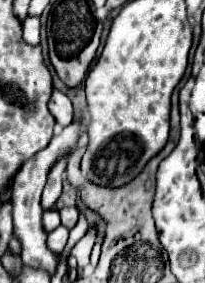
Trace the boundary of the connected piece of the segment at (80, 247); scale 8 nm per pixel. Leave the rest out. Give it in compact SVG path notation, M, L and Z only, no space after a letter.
M91 225L87 229L87 233L73 245L71 249L71 255L77 259L79 267L85 267L89 263L89 255L91 255L91 249L93 249L93 243L95 243L95 237L97 237L97 225Z

